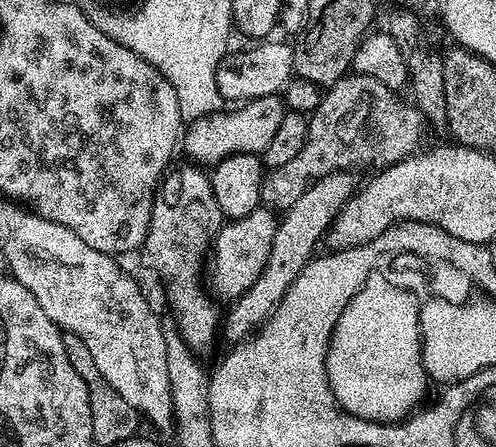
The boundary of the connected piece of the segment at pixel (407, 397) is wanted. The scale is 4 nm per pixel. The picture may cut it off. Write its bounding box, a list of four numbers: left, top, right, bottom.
[329,280,427,422]

